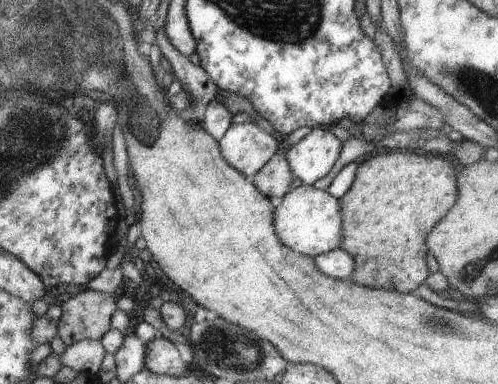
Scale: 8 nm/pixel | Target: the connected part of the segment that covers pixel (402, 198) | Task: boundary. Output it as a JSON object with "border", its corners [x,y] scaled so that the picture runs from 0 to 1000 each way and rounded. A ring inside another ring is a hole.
{"border":[[[767,391],[719,427],[713,464],[685,523],[687,633],[679,643],[711,672],[705,732],[747,753],[781,753],[821,763],[865,711],[859,698],[855,617],[884,568],[916,531],[914,443],[890,404],[833,393]]]}

